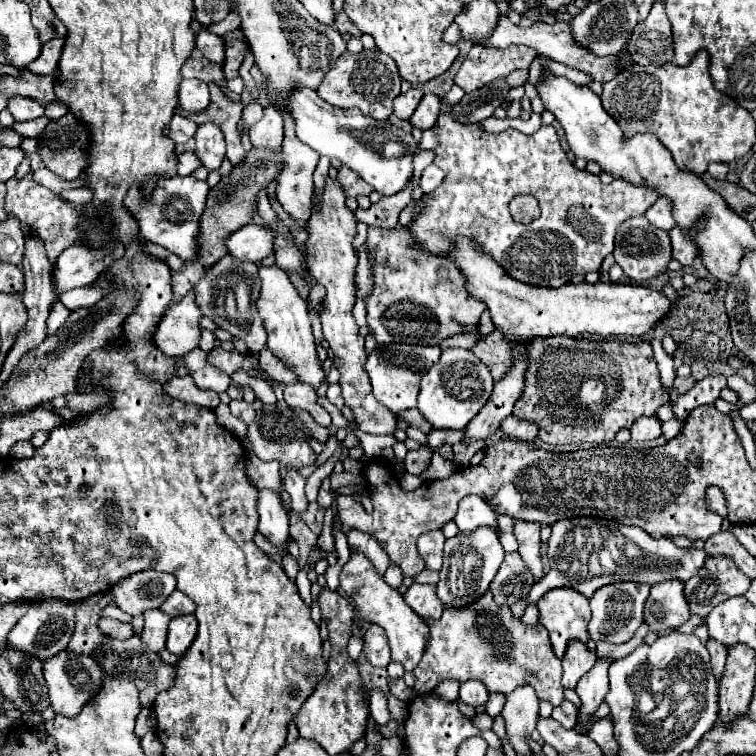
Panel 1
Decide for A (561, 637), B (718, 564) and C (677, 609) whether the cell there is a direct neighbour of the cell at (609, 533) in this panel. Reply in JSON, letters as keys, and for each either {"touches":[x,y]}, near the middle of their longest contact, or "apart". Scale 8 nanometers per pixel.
{"A":{"touches":[563,587]},"B":{"touches":[698,570]},"C":{"touches":[667,580]}}

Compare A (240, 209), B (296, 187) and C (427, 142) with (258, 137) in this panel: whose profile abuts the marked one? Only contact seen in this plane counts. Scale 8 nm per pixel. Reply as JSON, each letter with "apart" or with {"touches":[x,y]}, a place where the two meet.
{"A":{"touches":[267,148]},"B":{"touches":[283,129]},"C":"apart"}

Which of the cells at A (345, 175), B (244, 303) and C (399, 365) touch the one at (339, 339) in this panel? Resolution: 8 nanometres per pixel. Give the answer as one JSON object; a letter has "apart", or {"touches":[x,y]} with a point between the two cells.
{"A":{"touches":[342,188]},"B":"apart","C":{"touches":[371,388]}}

